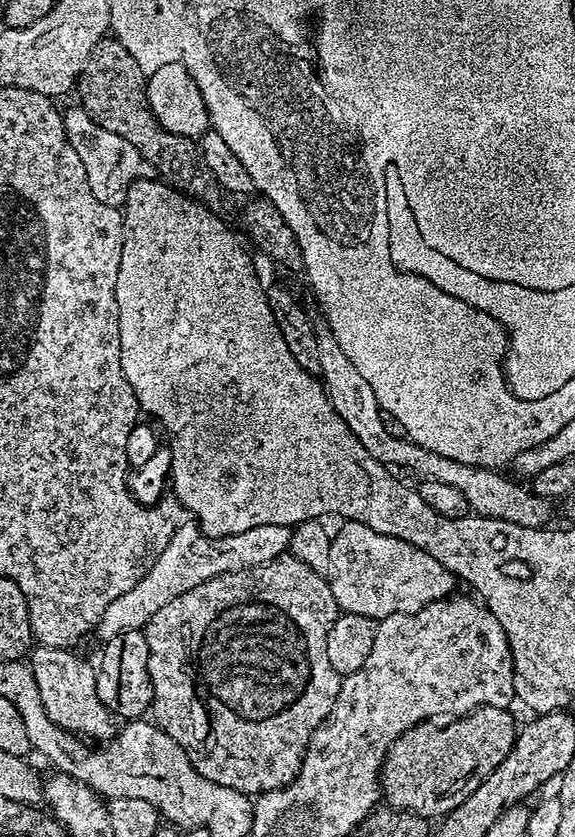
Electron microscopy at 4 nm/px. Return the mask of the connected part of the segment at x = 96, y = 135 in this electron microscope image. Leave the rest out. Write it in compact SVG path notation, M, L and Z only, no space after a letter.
M73 106L68 113L63 113L62 119L64 133L68 136L74 154L78 154L78 162L82 162L82 170L86 170L86 178L94 198L114 206L116 188L126 188L143 173L140 171L145 171L146 165L140 156L140 149L126 142L126 138L118 138L118 134L98 126L82 107Z

